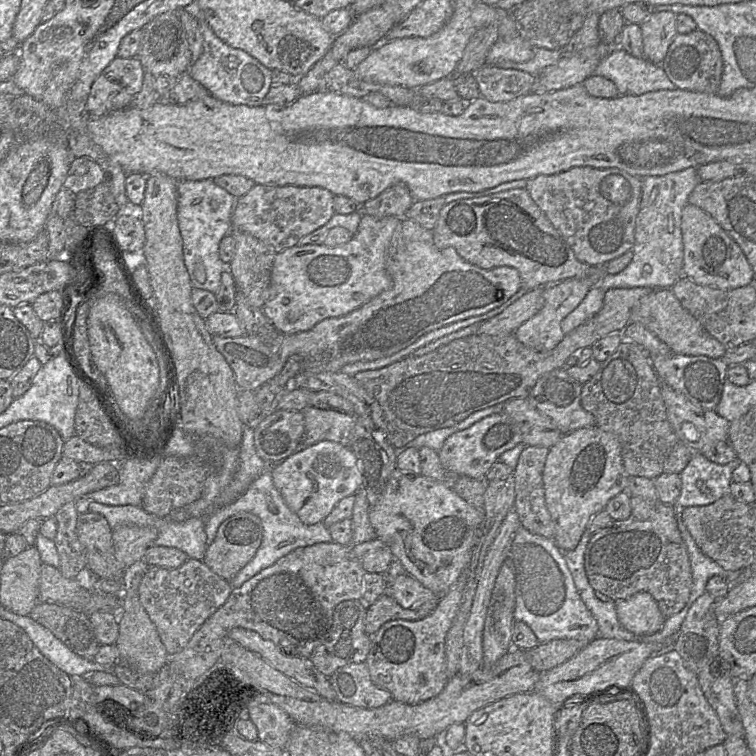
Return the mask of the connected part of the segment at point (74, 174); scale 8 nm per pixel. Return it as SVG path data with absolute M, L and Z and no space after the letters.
M88 157L75 158L63 182L63 187L74 194L94 188L104 181L104 173L98 163Z

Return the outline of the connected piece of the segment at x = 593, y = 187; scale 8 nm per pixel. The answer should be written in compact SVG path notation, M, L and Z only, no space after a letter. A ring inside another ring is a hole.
M572 167L528 179L525 189L564 237L575 258L589 266L603 266L634 245L641 179L617 168Z

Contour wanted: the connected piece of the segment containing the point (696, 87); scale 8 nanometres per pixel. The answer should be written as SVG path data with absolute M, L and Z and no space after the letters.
M698 29L687 34L678 33L660 65L676 88L717 94L723 73L723 60L718 43L709 34Z

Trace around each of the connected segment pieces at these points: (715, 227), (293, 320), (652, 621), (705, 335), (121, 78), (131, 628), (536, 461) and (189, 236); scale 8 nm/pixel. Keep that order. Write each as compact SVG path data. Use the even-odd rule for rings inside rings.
M687 203L682 210L683 277L695 283L718 289L747 286L755 279L754 272L738 244L701 208Z
M362 215L351 240L343 245L293 246L276 254L269 296L262 310L280 334L296 334L319 322L343 316L363 306L391 287L386 258L393 232L401 219Z
M638 592L615 601L615 610L622 627L637 636L657 632L666 619L655 599L647 592Z
M671 288L653 289L642 297L632 308L630 322L642 324L667 344L671 352L675 354L722 358L725 353L723 344L710 335L701 323L683 308Z
M116 57L102 73L110 80L118 82L129 94L135 96L142 88L144 72L137 57Z
M141 559L125 568L122 576L122 605L118 611L119 632L116 646L119 651L119 660L129 667L143 673L157 673L168 660L168 653L158 634L154 623L142 606L138 586L150 566Z
M525 446L512 471L515 484L514 509L520 525L529 532L553 539L554 524L544 498L542 472L549 448Z
M213 179L179 181L177 193L177 220L183 241L183 258L192 287L196 289L208 290L215 294L221 284L222 272L228 269L228 265L220 259L219 243L224 236L231 232L231 215L237 198L228 193L225 189L219 187ZM212 201L216 201L218 203L217 209L211 208ZM199 261L203 263L206 270L206 279L204 282L198 281L195 276L194 267Z

